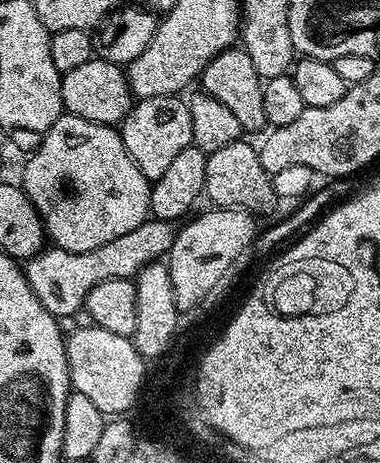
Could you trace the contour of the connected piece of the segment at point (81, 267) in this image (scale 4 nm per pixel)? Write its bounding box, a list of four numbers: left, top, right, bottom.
[24,218,175,318]

